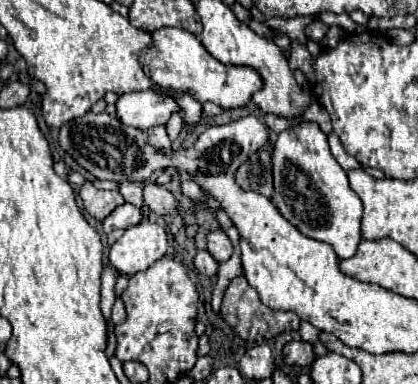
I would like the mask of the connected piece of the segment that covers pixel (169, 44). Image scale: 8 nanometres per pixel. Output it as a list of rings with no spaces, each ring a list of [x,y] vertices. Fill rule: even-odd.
[[[158,28],[150,36],[152,46],[140,54],[140,66],[154,84],[166,90],[174,90],[178,94],[192,92],[198,102],[214,102],[228,110],[244,106],[262,86],[262,78],[256,74],[256,70],[246,66],[226,66],[218,62],[206,52],[194,34],[182,28]]]

